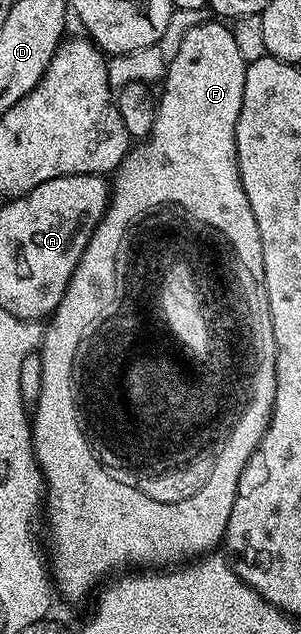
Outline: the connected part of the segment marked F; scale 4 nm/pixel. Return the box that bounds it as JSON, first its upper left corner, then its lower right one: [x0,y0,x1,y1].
[29,20,275,602]

